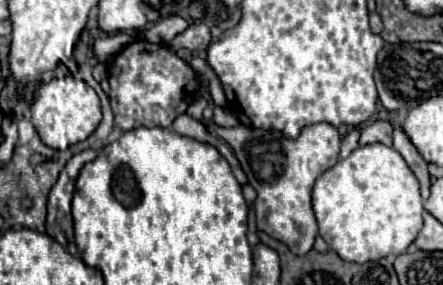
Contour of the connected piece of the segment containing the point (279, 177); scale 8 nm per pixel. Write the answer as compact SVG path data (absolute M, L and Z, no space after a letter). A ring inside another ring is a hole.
M318 123L304 127L298 139L286 139L278 131L264 131L252 127L214 127L216 135L226 139L240 165L248 177L248 183L256 189L258 197L254 201L258 229L268 233L272 239L284 243L292 253L308 253L318 235L318 225L314 219L310 195L316 179L338 161L340 135L336 127L328 123Z

